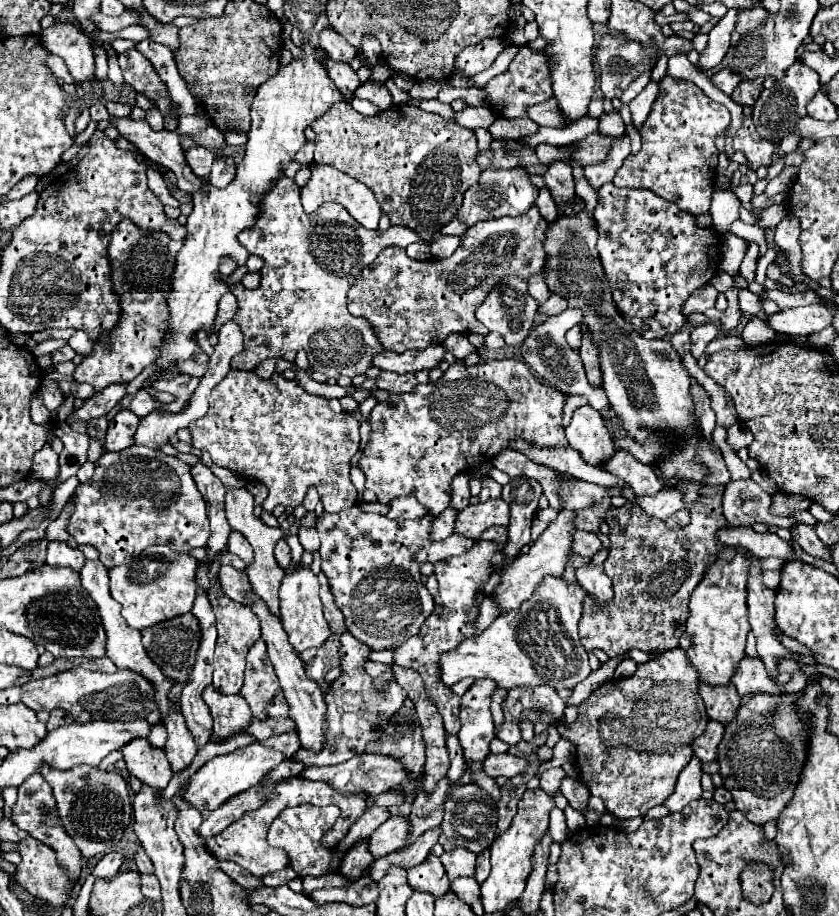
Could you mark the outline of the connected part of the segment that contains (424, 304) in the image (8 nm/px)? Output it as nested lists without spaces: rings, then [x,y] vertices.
[[[534,205],[528,213],[518,217],[478,221],[462,235],[460,247],[454,251],[454,255],[442,261],[438,259],[414,261],[406,255],[402,247],[386,247],[368,267],[362,269],[360,277],[350,287],[348,311],[354,317],[364,317],[372,325],[374,335],[378,337],[382,347],[394,353],[420,351],[430,345],[442,345],[444,339],[452,333],[466,333],[466,335],[480,333],[486,337],[488,331],[474,317],[474,309],[486,299],[486,293],[490,293],[490,285],[496,285],[502,275],[520,273],[520,277],[526,279],[530,275],[542,273],[546,261],[546,251],[544,251],[546,227],[548,223]]]

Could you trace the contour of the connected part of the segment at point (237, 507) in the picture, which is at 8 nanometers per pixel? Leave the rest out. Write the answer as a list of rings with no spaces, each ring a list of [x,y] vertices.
[[[232,489],[232,491],[226,493],[226,517],[228,517],[230,527],[232,527],[232,529],[238,529],[238,531],[250,541],[250,545],[254,547],[254,561],[252,561],[252,565],[246,567],[254,593],[268,605],[270,613],[274,613],[276,617],[280,617],[278,589],[280,589],[280,583],[282,583],[286,571],[276,563],[276,559],[274,559],[274,547],[276,547],[276,543],[283,538],[287,532],[286,530],[290,528],[291,523],[286,519],[280,524],[278,529],[272,529],[272,527],[264,525],[264,523],[254,515],[252,495],[250,495],[246,489]]]

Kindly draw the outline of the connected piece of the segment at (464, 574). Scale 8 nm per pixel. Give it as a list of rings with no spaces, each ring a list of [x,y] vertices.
[[[478,541],[464,555],[438,561],[434,565],[434,575],[438,579],[438,597],[434,597],[434,601],[436,601],[434,613],[424,621],[418,635],[410,637],[406,643],[402,643],[394,651],[394,665],[410,667],[420,673],[428,697],[438,707],[438,711],[444,719],[444,727],[446,727],[448,735],[458,733],[460,697],[454,695],[450,689],[446,689],[446,685],[438,685],[438,665],[434,665],[434,657],[438,657],[438,653],[442,653],[446,649],[454,649],[454,645],[458,645],[458,641],[464,641],[466,637],[474,637],[474,619],[478,615],[478,607],[474,607],[476,589],[482,587],[486,583],[486,579],[490,577],[492,565],[488,561],[496,551],[498,549],[494,549],[494,545],[490,545],[490,541]]]

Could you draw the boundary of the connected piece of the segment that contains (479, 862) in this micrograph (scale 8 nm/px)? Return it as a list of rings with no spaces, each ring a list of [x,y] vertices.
[[[484,849],[476,857],[476,873],[474,873],[474,879],[482,885],[484,879],[488,877],[488,873],[490,873],[490,849]]]

